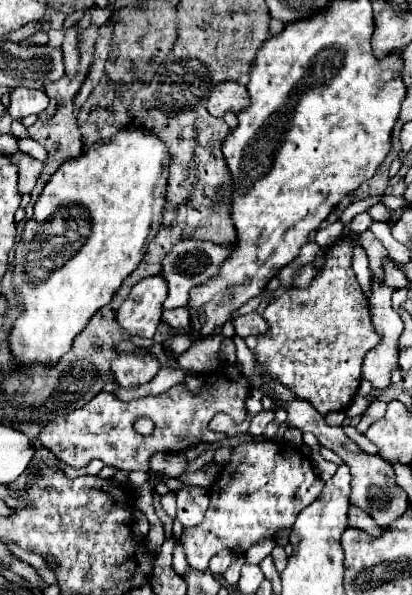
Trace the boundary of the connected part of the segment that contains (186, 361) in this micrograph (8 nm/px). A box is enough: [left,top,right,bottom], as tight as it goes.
[178,321,235,374]

